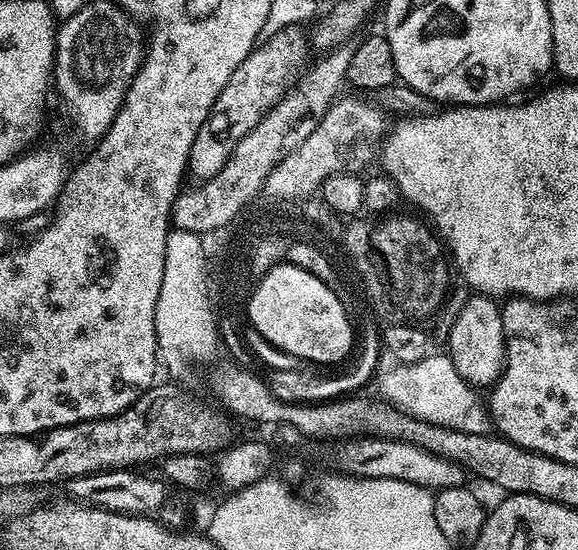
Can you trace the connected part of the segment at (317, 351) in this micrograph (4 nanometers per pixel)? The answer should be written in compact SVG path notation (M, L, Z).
M279 263L271 266L262 277L257 278L254 294L250 297L250 317L248 321L256 332L270 341L276 348L302 358L303 362L315 361L318 365L330 365L342 361L356 345L355 326L352 317L340 300L326 285L317 272L310 273L298 263Z

